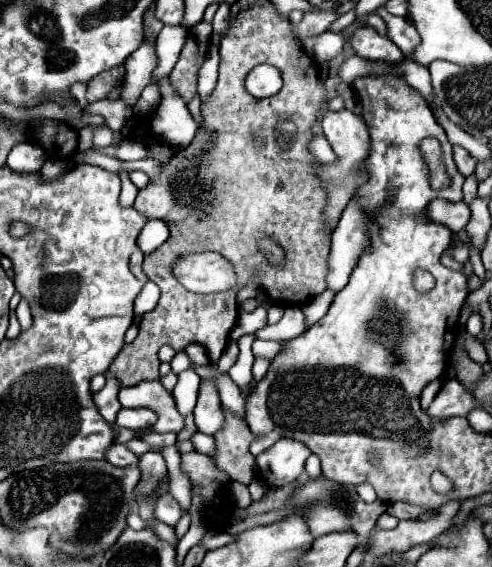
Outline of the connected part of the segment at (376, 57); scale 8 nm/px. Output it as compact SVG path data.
M357 27L349 43L357 57L371 61L401 63L403 53L399 47L385 35L379 35L373 27Z

